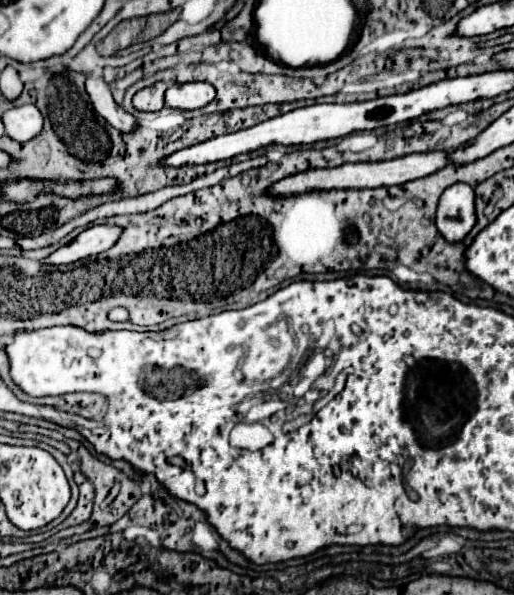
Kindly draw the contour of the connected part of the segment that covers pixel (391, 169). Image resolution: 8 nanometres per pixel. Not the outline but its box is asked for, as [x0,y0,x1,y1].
[271,151,449,197]

